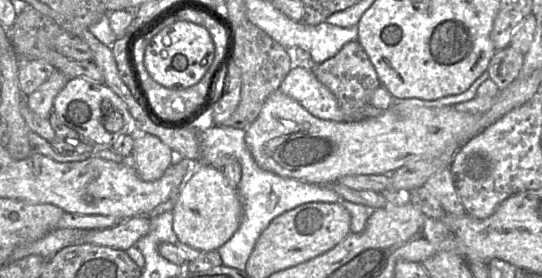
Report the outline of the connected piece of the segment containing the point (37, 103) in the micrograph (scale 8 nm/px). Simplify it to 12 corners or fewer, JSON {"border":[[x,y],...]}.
{"border":[[56,69],[28,95],[30,109],[49,118],[68,80]]}

